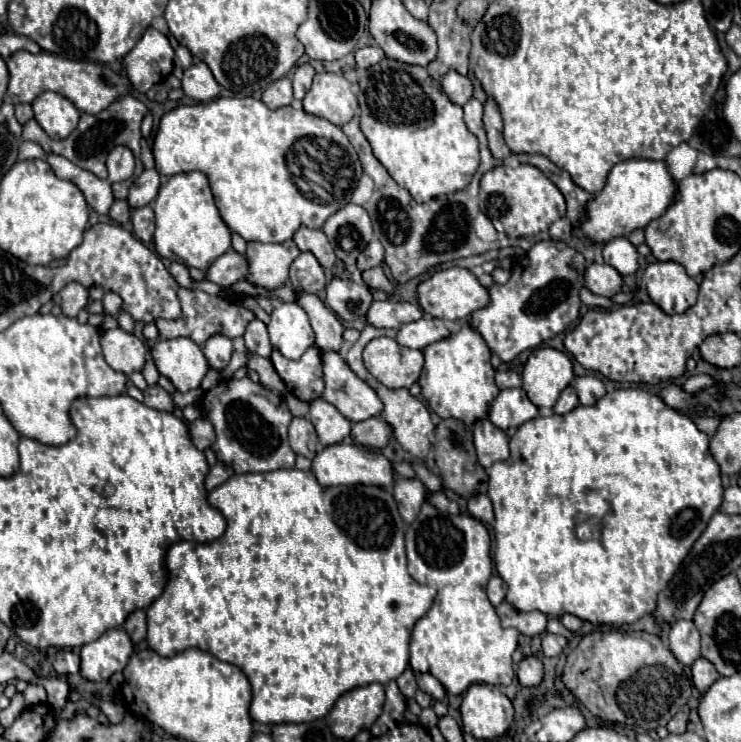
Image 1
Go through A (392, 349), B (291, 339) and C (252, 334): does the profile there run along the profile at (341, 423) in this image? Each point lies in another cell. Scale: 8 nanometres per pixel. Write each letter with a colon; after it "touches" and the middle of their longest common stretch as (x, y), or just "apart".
A: apart
B: apart
C: apart

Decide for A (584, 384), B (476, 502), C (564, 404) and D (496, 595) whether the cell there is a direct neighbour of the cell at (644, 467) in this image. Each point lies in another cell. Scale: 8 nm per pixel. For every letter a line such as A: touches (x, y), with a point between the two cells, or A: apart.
A: touches (595, 402)
B: touches (492, 508)
C: touches (568, 411)
D: touches (504, 582)

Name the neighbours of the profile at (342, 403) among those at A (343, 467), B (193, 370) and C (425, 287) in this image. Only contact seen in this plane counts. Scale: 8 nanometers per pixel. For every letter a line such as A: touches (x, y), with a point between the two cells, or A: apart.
A: apart
B: apart
C: apart

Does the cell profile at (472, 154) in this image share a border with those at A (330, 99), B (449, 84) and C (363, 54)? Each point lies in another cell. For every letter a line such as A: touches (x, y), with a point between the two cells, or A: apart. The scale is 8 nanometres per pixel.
A: touches (356, 98)
B: touches (448, 96)
C: touches (373, 64)

